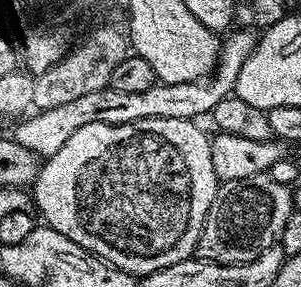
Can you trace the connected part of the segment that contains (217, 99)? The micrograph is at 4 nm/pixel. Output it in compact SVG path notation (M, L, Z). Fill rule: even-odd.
M239 27L228 32L222 38L219 46L219 58L214 70L200 81L156 83L142 92L115 91L108 87L101 91L89 91L89 95L81 95L69 103L61 103L61 107L32 112L27 118L32 117L23 125L22 143L25 147L29 147L29 151L33 151L37 157L46 159L55 154L58 148L69 139L69 135L73 135L73 131L77 131L89 123L120 125L141 119L195 121L200 119L199 117L205 116L206 118L213 113L217 103L221 103L222 100L236 92L235 84L238 81L240 84L249 55L253 55L255 50L256 40L256 34L247 27Z

